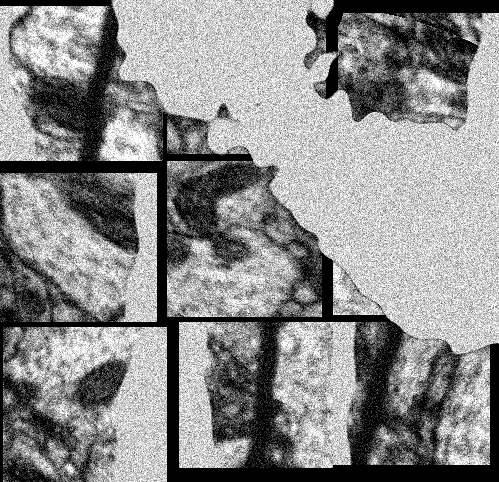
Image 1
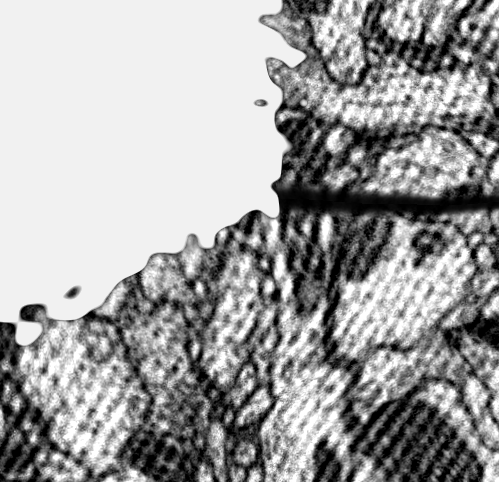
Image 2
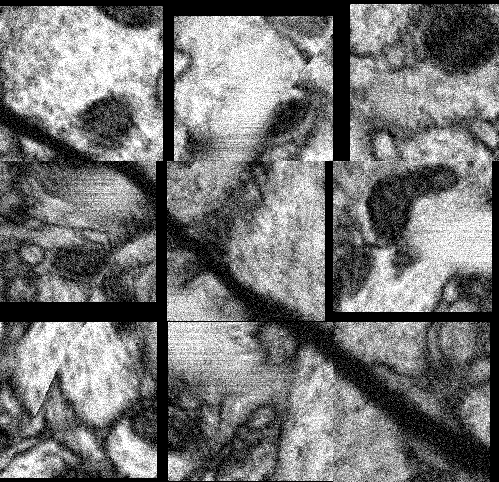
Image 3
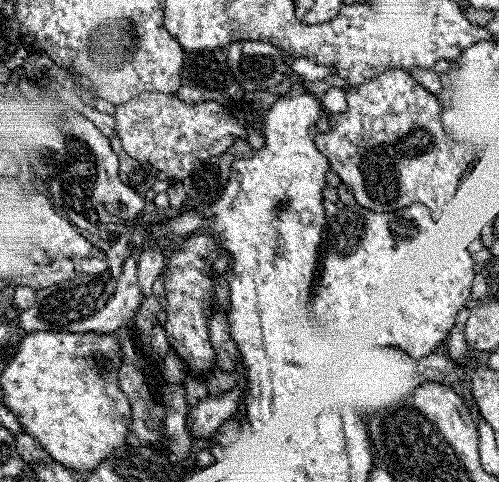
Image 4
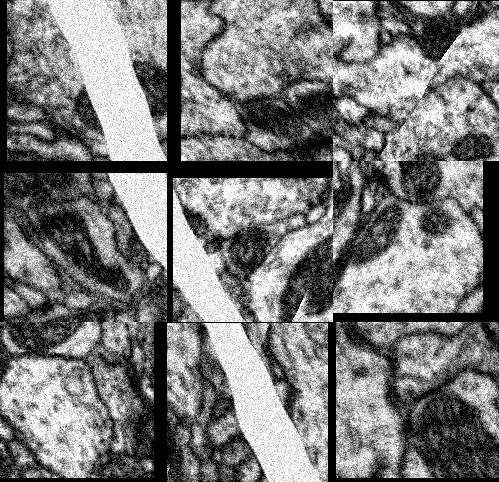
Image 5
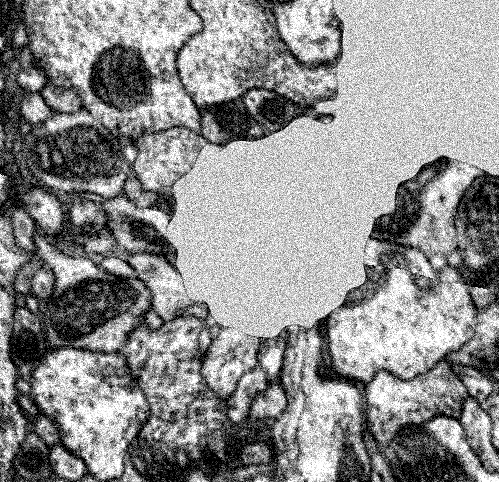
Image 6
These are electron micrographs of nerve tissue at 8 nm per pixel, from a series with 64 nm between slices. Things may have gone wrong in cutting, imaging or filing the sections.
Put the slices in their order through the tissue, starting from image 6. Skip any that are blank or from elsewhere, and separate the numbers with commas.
6, 2, 5, 4, 3, 1

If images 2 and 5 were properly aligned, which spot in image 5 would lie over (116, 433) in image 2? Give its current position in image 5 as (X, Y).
(90, 452)

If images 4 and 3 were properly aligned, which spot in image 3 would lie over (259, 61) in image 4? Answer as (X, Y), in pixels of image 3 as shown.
(290, 110)

